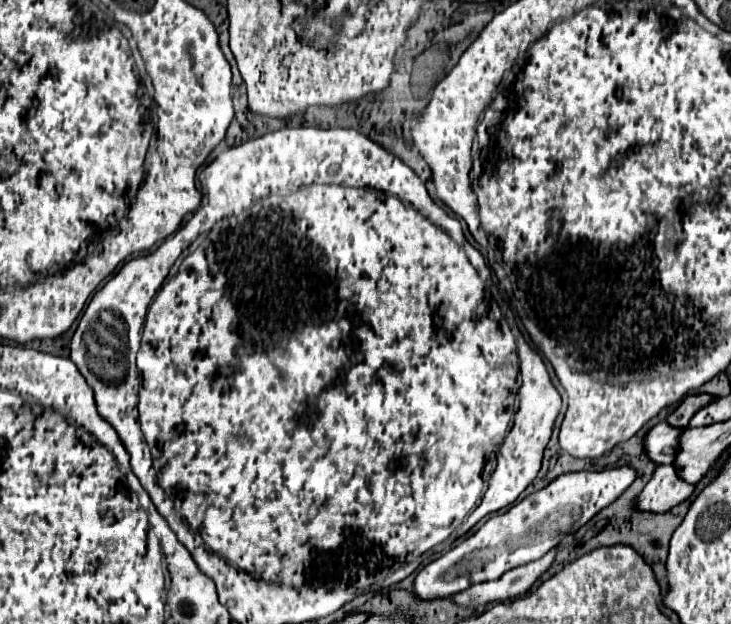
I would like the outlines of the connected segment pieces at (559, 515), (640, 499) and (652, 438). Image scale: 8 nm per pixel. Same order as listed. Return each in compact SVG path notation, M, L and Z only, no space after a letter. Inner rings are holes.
M629 466L559 476L547 488L533 492L519 504L511 506L509 512L489 518L473 536L465 538L445 556L427 564L413 582L413 594L419 600L447 598L467 590L471 584L497 580L507 570L545 556L561 542L561 538L577 532L577 528L585 526L597 512L617 500L617 496L621 496L633 480L635 472Z
M657 466L651 480L637 496L635 508L639 512L663 514L687 500L693 494L693 490L695 486L681 482L681 478L673 472L673 466Z
M663 422L649 428L649 432L643 438L643 448L651 462L655 462L655 464L673 462L673 452L677 452L677 432L681 432L681 430L669 428Z

